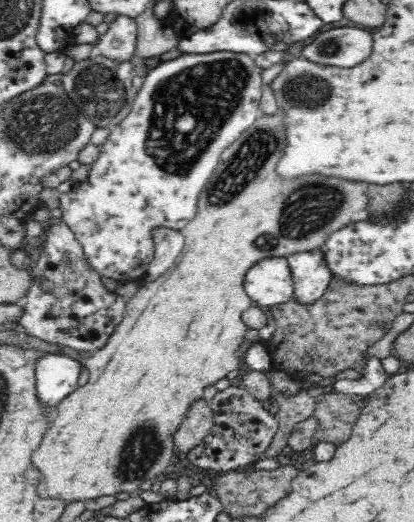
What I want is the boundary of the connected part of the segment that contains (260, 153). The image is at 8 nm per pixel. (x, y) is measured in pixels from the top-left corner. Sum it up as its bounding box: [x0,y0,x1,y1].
[33,110,369,505]

